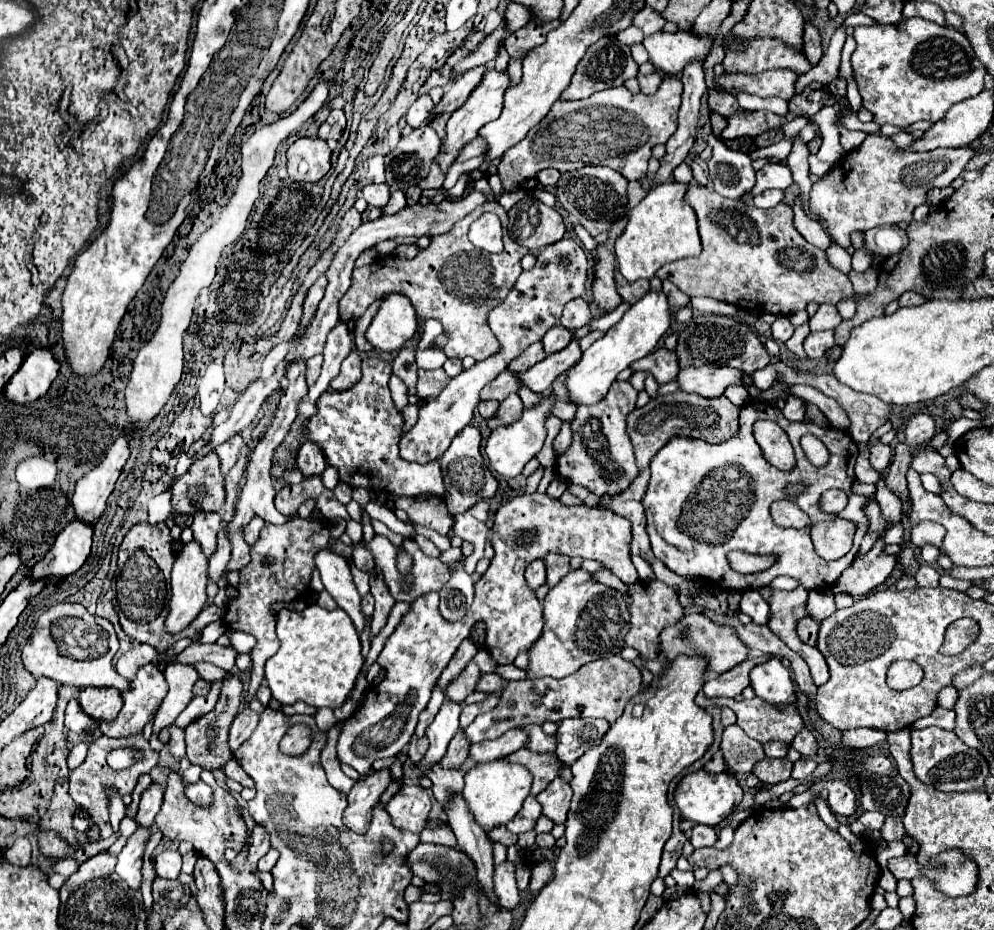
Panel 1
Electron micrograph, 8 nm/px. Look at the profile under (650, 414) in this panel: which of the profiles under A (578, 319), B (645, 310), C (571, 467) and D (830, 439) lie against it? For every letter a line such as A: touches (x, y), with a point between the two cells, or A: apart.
A: apart
B: apart
C: touches (630, 440)
D: touches (699, 438)

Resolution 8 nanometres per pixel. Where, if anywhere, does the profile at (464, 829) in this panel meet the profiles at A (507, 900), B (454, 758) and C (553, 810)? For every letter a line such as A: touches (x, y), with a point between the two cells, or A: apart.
A: touches (492, 886)
B: apart
C: apart

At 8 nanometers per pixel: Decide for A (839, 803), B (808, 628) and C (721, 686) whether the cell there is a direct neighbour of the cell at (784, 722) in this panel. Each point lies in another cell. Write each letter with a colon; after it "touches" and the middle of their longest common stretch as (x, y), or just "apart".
A: apart
B: apart
C: touches (718, 696)

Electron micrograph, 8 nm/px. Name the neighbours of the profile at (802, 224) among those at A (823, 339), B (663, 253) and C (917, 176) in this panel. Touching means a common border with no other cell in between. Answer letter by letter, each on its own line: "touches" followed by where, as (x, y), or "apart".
A: apart
B: apart
C: touches (825, 230)

